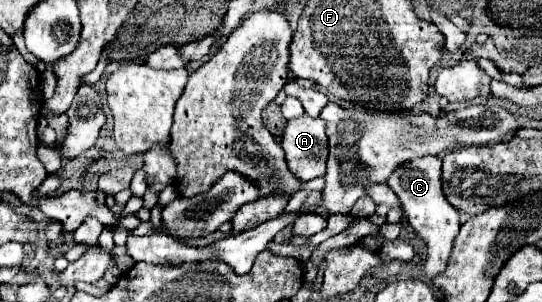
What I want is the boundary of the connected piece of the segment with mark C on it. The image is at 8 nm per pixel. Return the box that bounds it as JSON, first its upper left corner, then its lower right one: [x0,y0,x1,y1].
[388,157,460,279]

